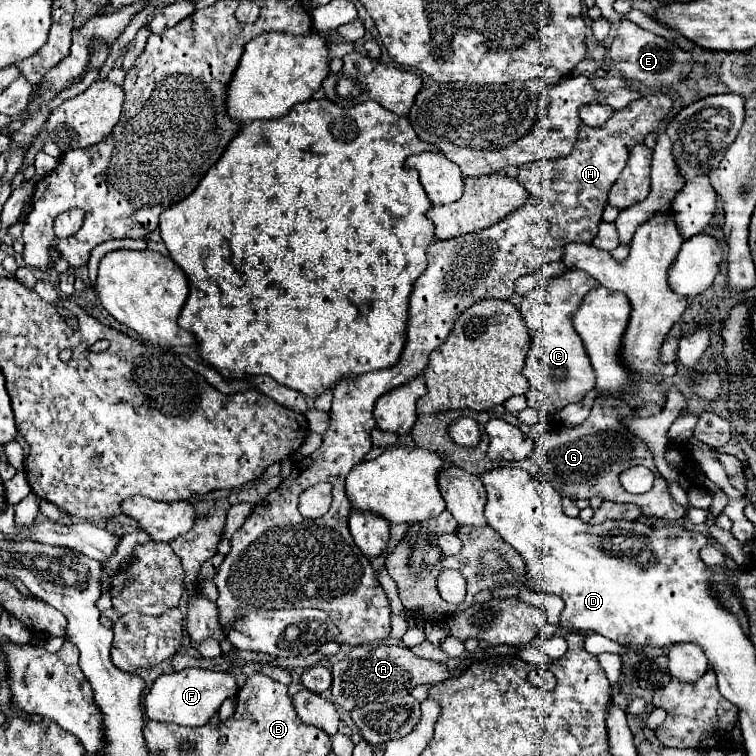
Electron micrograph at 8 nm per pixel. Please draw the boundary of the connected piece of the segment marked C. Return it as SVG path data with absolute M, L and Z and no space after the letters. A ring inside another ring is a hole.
M568 269L560 277L538 281L538 285L528 295L524 295L520 313L532 337L524 365L524 377L528 379L528 391L524 397L528 401L528 407L556 413L570 403L582 401L584 395L594 389L594 369L580 335L572 327L572 315L582 305L586 293L596 287L600 287L600 283L586 271Z

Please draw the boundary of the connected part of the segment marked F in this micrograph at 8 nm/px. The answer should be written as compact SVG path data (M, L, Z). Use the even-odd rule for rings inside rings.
M182 669L178 673L160 675L150 687L150 693L144 697L144 705L152 721L168 721L178 725L202 727L202 725L208 725L210 717L218 713L224 699L234 695L236 689L238 689L236 679L230 673L218 673L208 669Z

